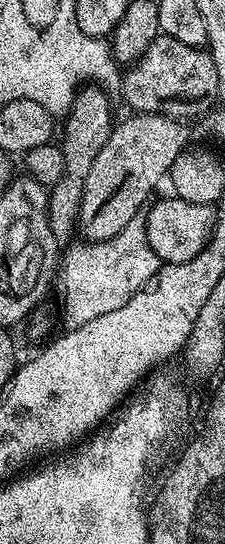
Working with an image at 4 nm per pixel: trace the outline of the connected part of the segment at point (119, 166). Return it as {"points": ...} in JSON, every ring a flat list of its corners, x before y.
{"points":[[132,113,129,116,113,126,106,145,102,145,98,157,94,157,94,165,90,165,90,173,86,173,78,231,90,243,102,243,122,233,122,229,141,214,142,208,153,198,152,190,165,182,175,158,190,143,184,128,187,126,171,115]]}

